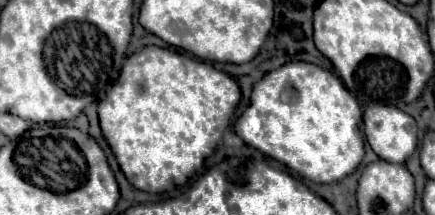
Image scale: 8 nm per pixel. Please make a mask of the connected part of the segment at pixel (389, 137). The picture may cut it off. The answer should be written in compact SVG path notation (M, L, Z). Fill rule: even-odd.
M370 105L364 111L364 133L372 151L388 163L404 163L416 151L416 121L398 107Z

